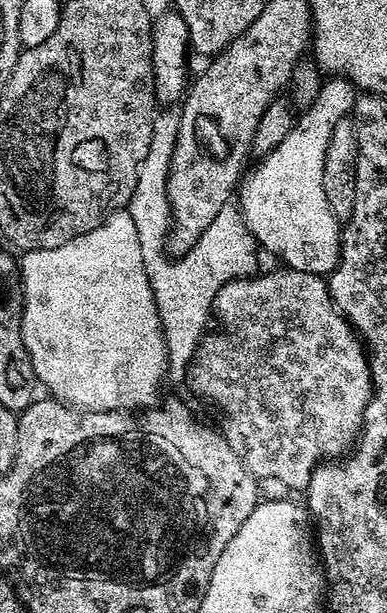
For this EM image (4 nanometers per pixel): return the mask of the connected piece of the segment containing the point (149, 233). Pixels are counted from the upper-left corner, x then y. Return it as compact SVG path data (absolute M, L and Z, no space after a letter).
M169 108L153 119L151 145L139 168L139 180L135 180L135 192L127 207L131 220L135 220L135 232L139 232L139 248L143 248L143 264L147 268L149 283L159 308L165 347L169 353L168 373L184 379L197 349L210 329L209 318L214 317L213 301L228 282L236 278L248 278L258 269L259 243L245 227L245 219L236 205L221 209L219 220L212 222L199 236L199 240L185 254L177 257L167 253L167 239L171 229L167 180L171 172L171 158L175 156L175 142L179 136L181 115Z

